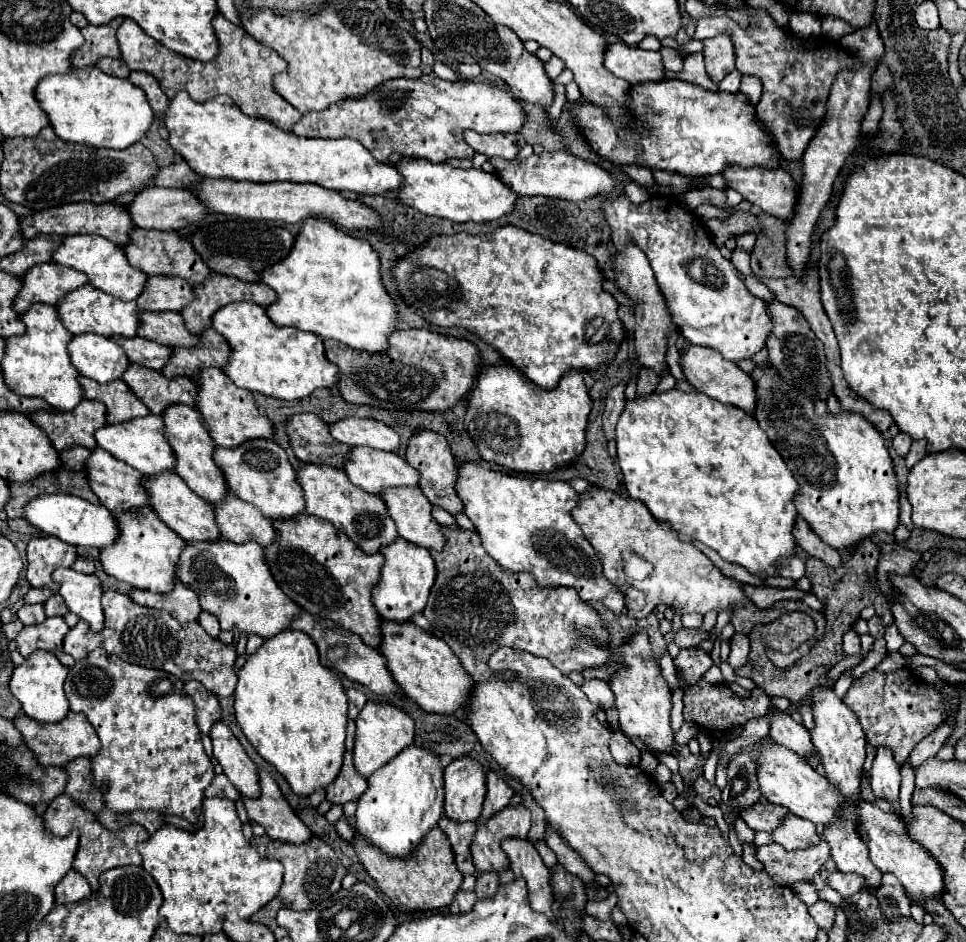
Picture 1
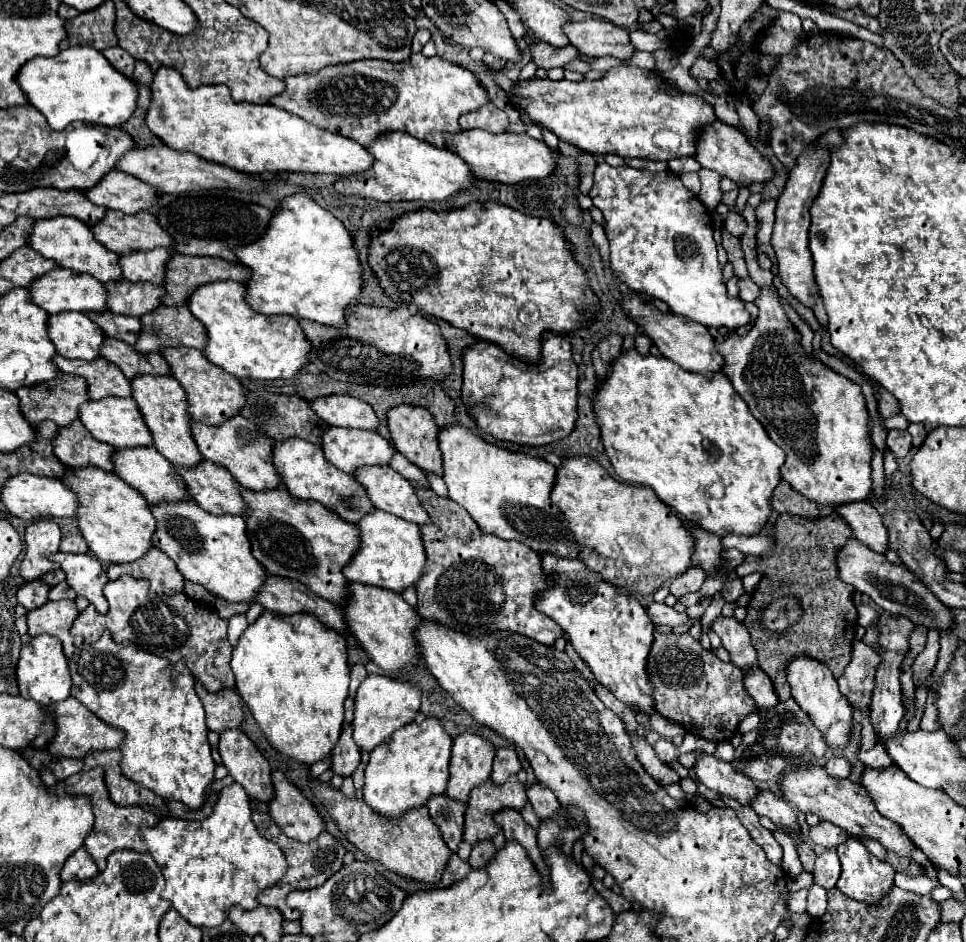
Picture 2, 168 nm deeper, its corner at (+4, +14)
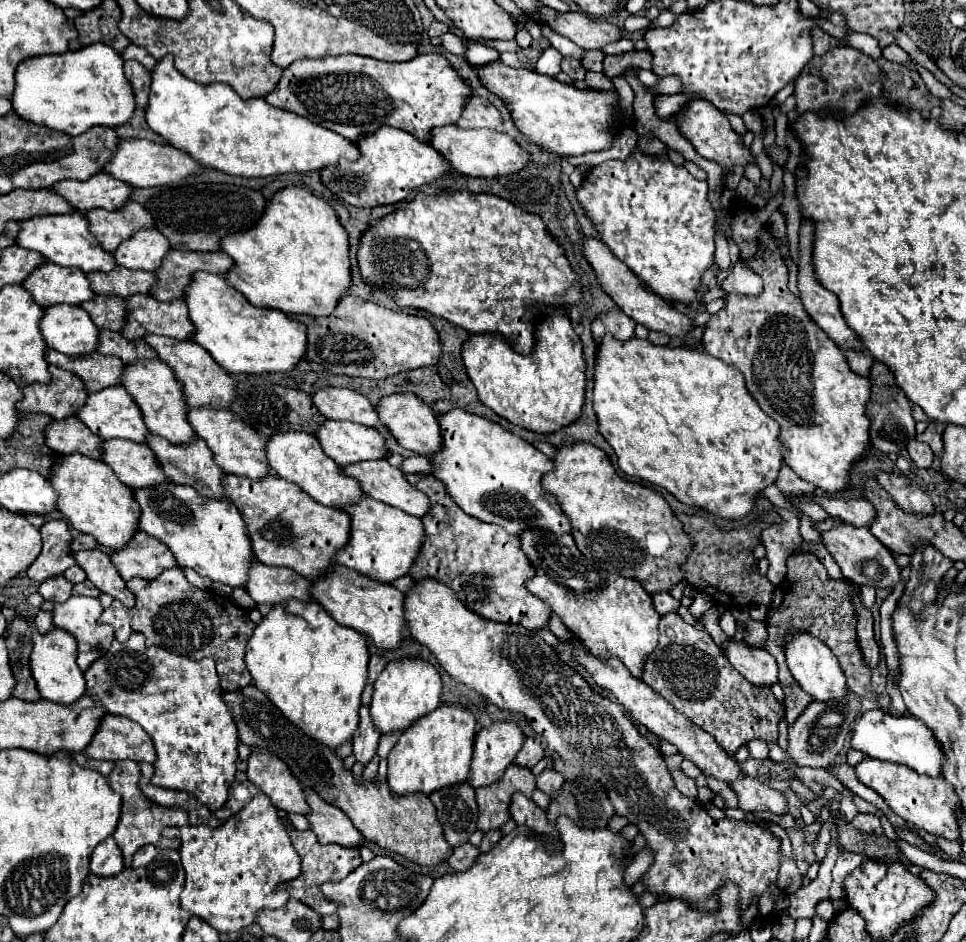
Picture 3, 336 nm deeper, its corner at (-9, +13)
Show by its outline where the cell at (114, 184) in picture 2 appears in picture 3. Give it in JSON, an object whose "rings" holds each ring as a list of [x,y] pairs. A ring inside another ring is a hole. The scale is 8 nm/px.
{"rings":[[[96,174],[86,182],[78,180],[62,180],[52,188],[60,196],[64,196],[74,208],[88,212],[92,208],[118,210],[126,202],[130,202],[134,188],[118,178],[110,178],[110,174]]]}

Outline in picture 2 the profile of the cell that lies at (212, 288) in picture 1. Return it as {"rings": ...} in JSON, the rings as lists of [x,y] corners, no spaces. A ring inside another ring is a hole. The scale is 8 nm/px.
{"rings":[[[171,255],[167,273],[165,273],[165,295],[161,297],[163,305],[183,305],[195,287],[219,279],[231,279],[245,283],[251,277],[251,271],[241,263],[221,261],[217,257],[185,257]]]}

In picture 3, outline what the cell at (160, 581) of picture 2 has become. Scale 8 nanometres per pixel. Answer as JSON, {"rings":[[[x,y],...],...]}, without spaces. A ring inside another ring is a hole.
{"rings":[[[142,530],[134,534],[130,546],[112,554],[112,564],[126,582],[134,576],[152,580],[158,578],[164,570],[178,566],[168,546]]]}

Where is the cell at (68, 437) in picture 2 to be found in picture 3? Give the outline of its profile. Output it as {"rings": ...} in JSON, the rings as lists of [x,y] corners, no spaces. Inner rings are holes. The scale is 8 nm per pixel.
{"rings":[[[78,416],[54,420],[46,430],[46,444],[58,454],[84,454],[88,458],[102,458],[102,438],[98,438]]]}

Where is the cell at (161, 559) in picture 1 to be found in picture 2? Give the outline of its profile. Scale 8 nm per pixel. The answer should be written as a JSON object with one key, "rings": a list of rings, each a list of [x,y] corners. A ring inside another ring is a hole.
{"rings":[[[67,467],[61,483],[77,495],[77,525],[87,541],[91,553],[105,563],[131,563],[143,557],[149,551],[151,535],[155,529],[155,519],[151,515],[149,503],[141,499],[141,493],[131,489],[125,481],[121,481],[113,473],[105,473],[103,469],[87,467]]]}

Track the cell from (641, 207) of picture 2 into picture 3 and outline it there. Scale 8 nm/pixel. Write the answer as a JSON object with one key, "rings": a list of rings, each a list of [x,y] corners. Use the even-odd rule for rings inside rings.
{"rings":[[[638,148],[632,152],[632,156],[626,162],[620,160],[610,160],[610,162],[602,162],[598,166],[594,166],[588,176],[582,182],[582,188],[578,188],[578,200],[584,206],[584,210],[588,212],[590,220],[594,222],[596,230],[602,234],[602,242],[614,252],[614,256],[618,256],[618,260],[622,260],[646,286],[650,286],[656,294],[660,294],[664,300],[670,302],[682,302],[686,306],[696,306],[696,302],[704,302],[704,296],[700,296],[700,288],[704,286],[702,276],[706,270],[718,270],[716,262],[714,262],[714,224],[716,224],[716,214],[712,210],[712,204],[708,200],[708,184],[696,180],[684,166],[674,166],[666,156],[662,158],[652,158],[652,156],[644,156]]]}

